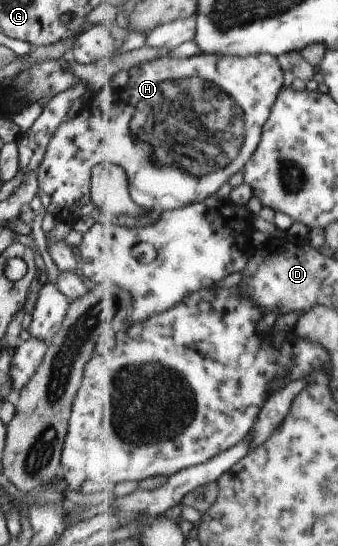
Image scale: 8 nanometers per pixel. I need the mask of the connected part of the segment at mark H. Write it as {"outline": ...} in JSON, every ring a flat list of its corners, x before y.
{"outline":[[200,53,186,58,176,58,168,55,133,66,124,76,120,86,113,89,102,89,99,94,92,93,88,101,80,102,71,115,66,116,56,127,44,149,42,160,36,168,37,184,34,188,34,193,40,199,41,210,52,214,55,221,67,223,72,227,79,227,88,222,89,212,92,212,95,207,89,198,89,175,91,174,91,168,98,163,112,163,124,168,129,178,132,198,142,206,143,211,148,210,148,218,152,218,152,222,157,223,163,212,173,211,176,208,182,208,182,206,185,207,209,199,232,178,232,174,240,172,246,166,246,163,253,158,254,152,257,151,261,143,263,128,270,118,274,103,277,102,278,95,283,87,282,84,284,84,284,70,282,70,278,58,270,53,250,56]]}

